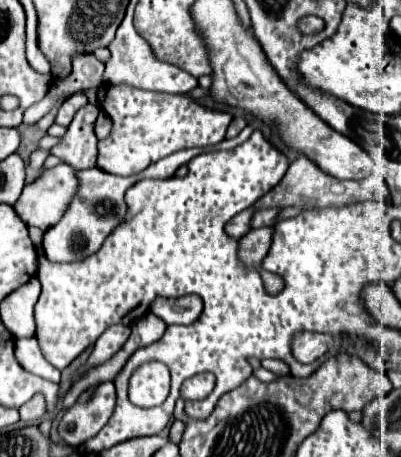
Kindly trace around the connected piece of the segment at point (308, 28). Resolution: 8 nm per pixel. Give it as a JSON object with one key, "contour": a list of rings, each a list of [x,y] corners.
{"contour":[[[308,16],[308,18],[302,18],[300,20],[300,30],[304,30],[306,34],[316,34],[324,28],[324,22],[320,18],[314,18],[314,16]]]}

